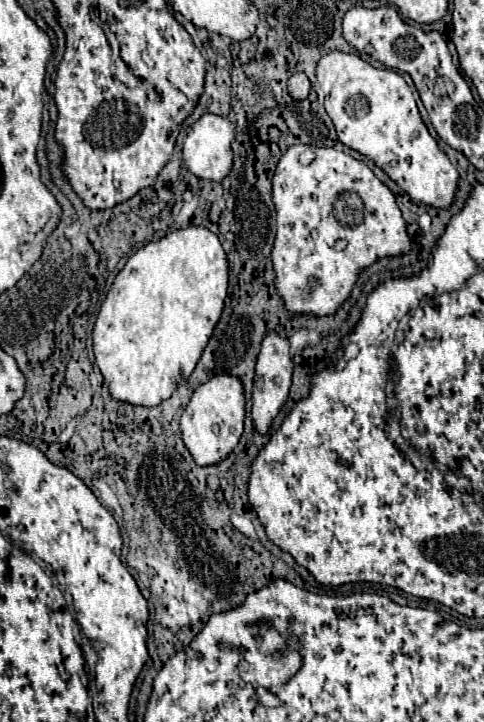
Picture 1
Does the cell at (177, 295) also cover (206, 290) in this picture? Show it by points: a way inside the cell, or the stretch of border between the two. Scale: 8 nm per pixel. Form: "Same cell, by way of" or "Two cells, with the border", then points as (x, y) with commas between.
Same cell, by way of (192, 294)

